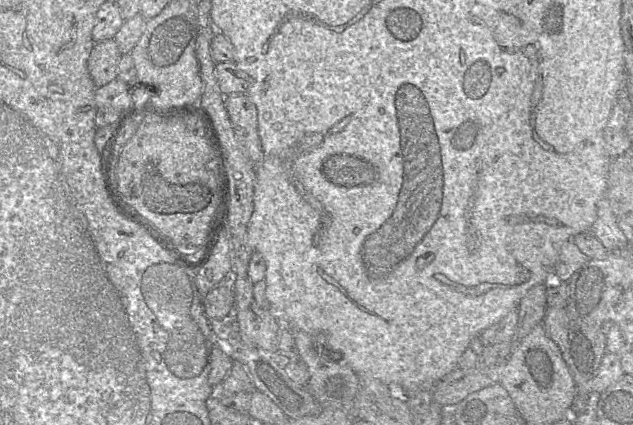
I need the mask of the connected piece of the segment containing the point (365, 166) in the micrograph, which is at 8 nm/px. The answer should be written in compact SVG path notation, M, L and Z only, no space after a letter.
M347 154L327 158L322 172L327 180L344 187L365 185L375 179L375 171L370 163Z

